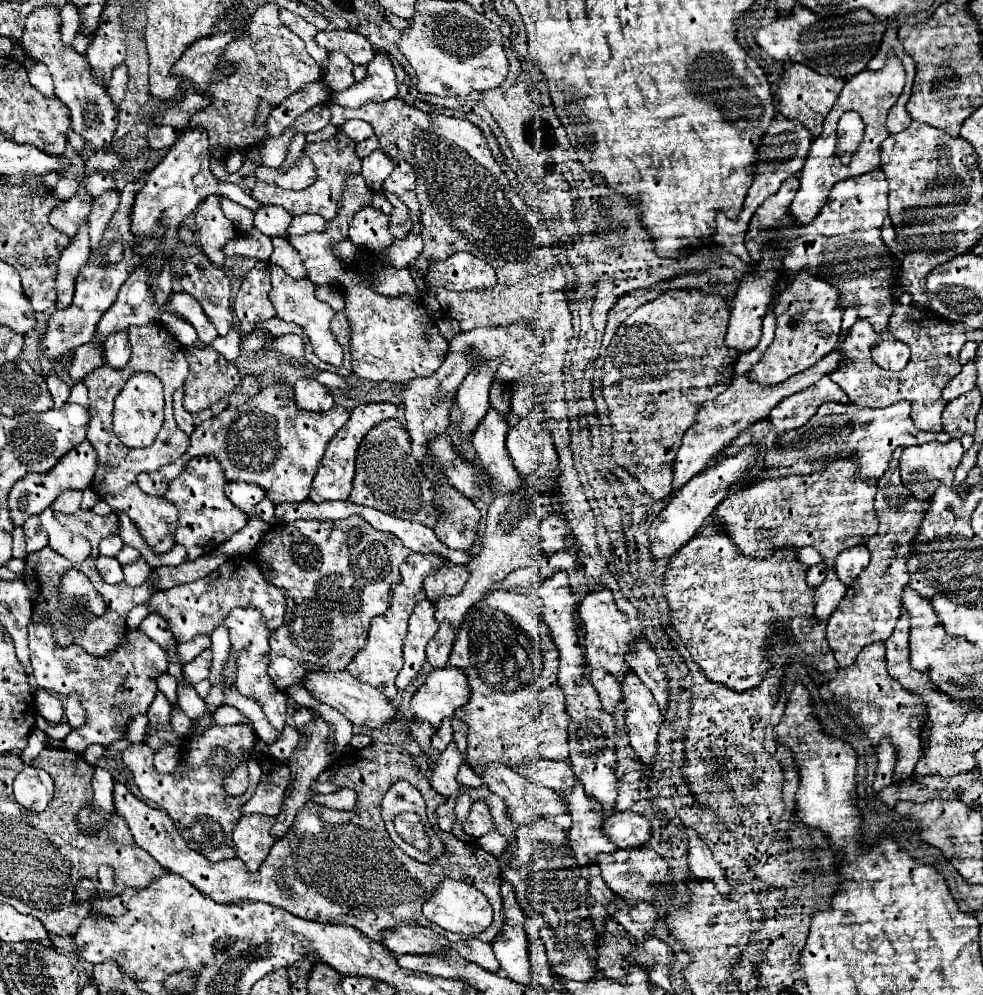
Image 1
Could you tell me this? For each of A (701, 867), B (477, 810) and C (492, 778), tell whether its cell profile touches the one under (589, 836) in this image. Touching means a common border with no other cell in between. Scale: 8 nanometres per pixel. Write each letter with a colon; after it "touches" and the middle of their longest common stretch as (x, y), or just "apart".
A: apart
B: apart
C: touches (570, 812)

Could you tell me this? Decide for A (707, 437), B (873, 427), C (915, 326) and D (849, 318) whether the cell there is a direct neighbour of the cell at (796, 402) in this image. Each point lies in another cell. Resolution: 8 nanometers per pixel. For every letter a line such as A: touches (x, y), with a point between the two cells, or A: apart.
A: touches (795, 393)
B: touches (835, 402)
C: touches (840, 388)
D: apart

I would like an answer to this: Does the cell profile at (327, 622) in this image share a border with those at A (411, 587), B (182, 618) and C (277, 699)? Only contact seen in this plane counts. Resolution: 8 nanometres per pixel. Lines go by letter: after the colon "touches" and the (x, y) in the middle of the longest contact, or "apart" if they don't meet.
A: touches (383, 611)
B: touches (283, 596)
C: touches (267, 665)

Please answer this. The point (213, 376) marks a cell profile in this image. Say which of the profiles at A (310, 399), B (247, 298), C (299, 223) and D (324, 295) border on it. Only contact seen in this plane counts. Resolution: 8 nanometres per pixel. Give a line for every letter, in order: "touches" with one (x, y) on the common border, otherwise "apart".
A: apart
B: apart
C: apart
D: apart

